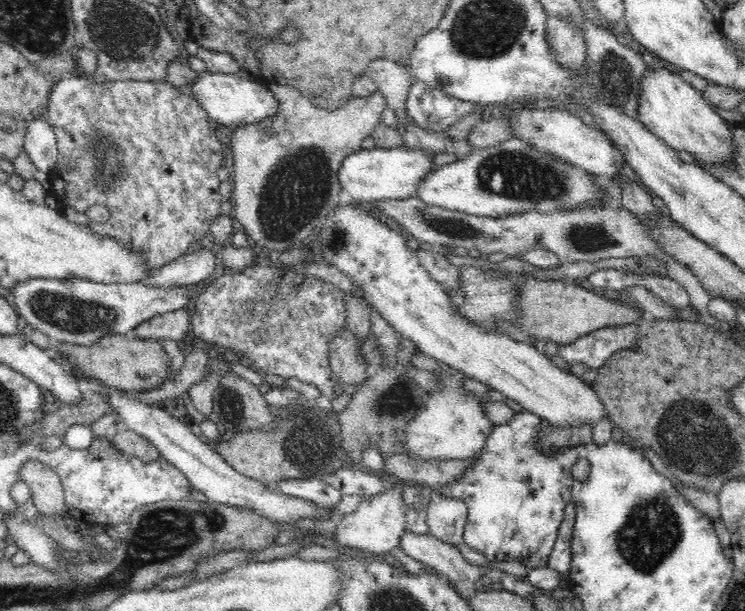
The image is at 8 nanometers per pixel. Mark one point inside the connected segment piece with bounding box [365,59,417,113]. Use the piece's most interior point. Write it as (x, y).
(394, 81)

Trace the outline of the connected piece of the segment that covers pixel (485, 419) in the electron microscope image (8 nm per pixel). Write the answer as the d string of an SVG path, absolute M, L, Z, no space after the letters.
M443 362L440 365L444 370L436 377L442 390L427 392L422 408L406 424L403 450L406 454L424 461L472 458L483 450L487 436L496 424L489 421L489 416L481 406L484 398L479 399L462 389L461 382L467 376Z

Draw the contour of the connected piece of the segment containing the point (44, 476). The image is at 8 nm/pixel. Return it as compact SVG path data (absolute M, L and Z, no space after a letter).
M29 460L19 472L21 480L31 488L30 508L42 516L66 515L62 482L48 465Z

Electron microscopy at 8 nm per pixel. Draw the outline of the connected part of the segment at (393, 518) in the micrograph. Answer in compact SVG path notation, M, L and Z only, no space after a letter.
M404 482L402 486L390 491L364 498L355 512L344 515L336 521L336 530L332 542L341 547L358 548L376 555L390 555L399 547L403 534L406 532L406 513L408 507L404 502Z

